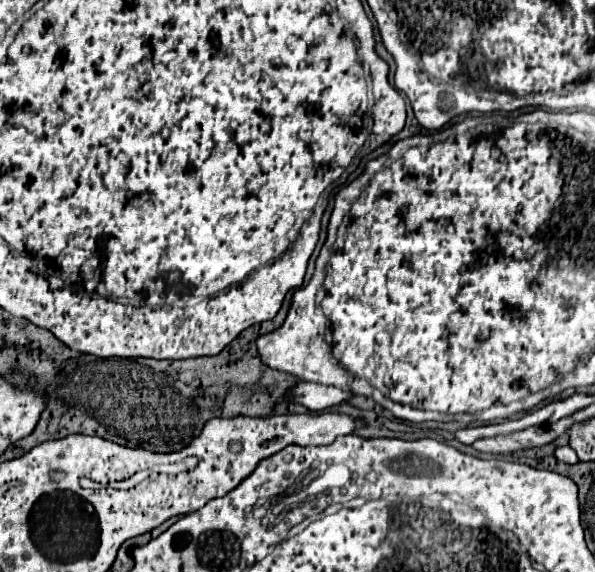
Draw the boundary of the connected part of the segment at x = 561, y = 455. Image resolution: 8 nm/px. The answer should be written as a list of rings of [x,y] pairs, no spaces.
[[[556,447],[556,451],[554,451],[554,457],[556,457],[558,461],[564,461],[564,463],[568,463],[568,465],[574,465],[574,463],[578,463],[578,457],[576,457],[576,453],[574,453],[570,447]]]

